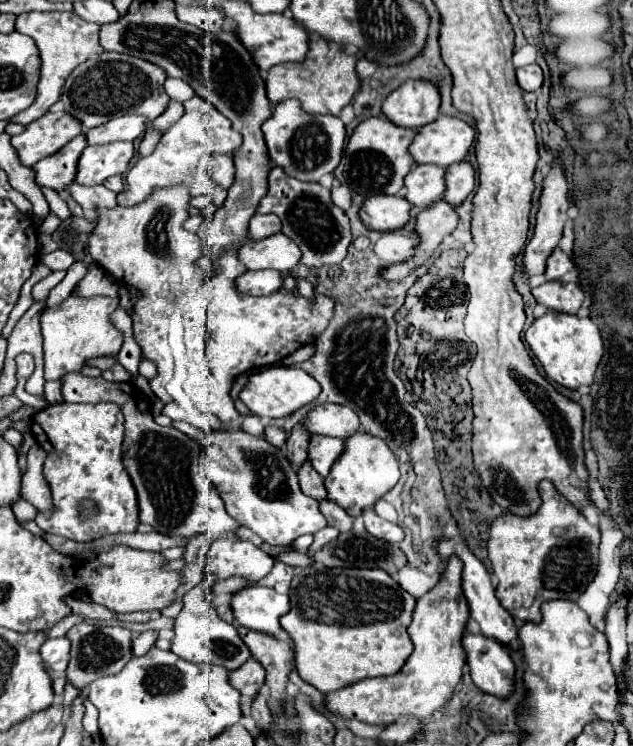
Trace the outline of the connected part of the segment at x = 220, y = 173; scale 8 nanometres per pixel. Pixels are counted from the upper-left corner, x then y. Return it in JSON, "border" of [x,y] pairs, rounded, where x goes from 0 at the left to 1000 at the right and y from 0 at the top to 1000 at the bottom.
{"border":[[[333,206],[327,212],[327,228],[340,247],[349,247],[352,252],[362,252],[368,247],[371,223],[359,206]]]}

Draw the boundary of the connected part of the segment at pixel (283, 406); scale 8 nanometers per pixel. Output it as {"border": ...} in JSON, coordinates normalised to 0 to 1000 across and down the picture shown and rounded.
{"border":[[[434,491],[434,493],[419,493],[403,501],[397,501],[393,512],[384,517],[378,525],[378,536],[406,558],[422,558],[422,560],[441,560],[466,552],[469,547],[488,542],[504,531],[504,512],[488,504],[485,499],[476,499],[476,493],[457,493],[457,491]]]}

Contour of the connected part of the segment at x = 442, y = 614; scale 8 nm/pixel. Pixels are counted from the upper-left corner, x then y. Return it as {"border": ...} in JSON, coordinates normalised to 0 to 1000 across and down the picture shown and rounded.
{"border":[[[712,748],[694,783],[659,807],[652,834],[643,842],[652,861],[652,874],[640,893],[621,906],[577,909],[513,930],[513,949],[526,960],[542,965],[570,965],[605,976],[624,971],[630,962],[649,962],[668,973],[671,965],[716,933],[735,890],[731,869],[725,869],[725,853],[741,831],[738,804],[728,791],[728,761],[728,751]]]}

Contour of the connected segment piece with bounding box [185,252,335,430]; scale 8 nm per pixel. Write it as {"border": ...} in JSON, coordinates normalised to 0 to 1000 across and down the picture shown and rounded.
{"border":[[[355,338],[346,346],[343,357],[346,357],[343,365],[333,373],[327,373],[321,383],[324,418],[318,424],[299,424],[292,432],[292,461],[299,472],[299,509],[302,509],[302,523],[305,523],[305,539],[318,552],[340,555],[355,568],[352,571],[355,576],[381,576],[381,555],[371,550],[368,536],[362,531],[368,507],[393,496],[431,491],[434,485],[444,485],[450,477],[463,475],[472,464],[485,461],[488,456],[498,456],[520,437],[529,421],[529,402],[504,391],[498,391],[498,399],[488,402],[469,389],[453,389],[453,386],[442,386],[425,397],[378,394],[371,389],[371,373],[381,370],[387,359],[384,354],[378,354],[374,338]]]}

